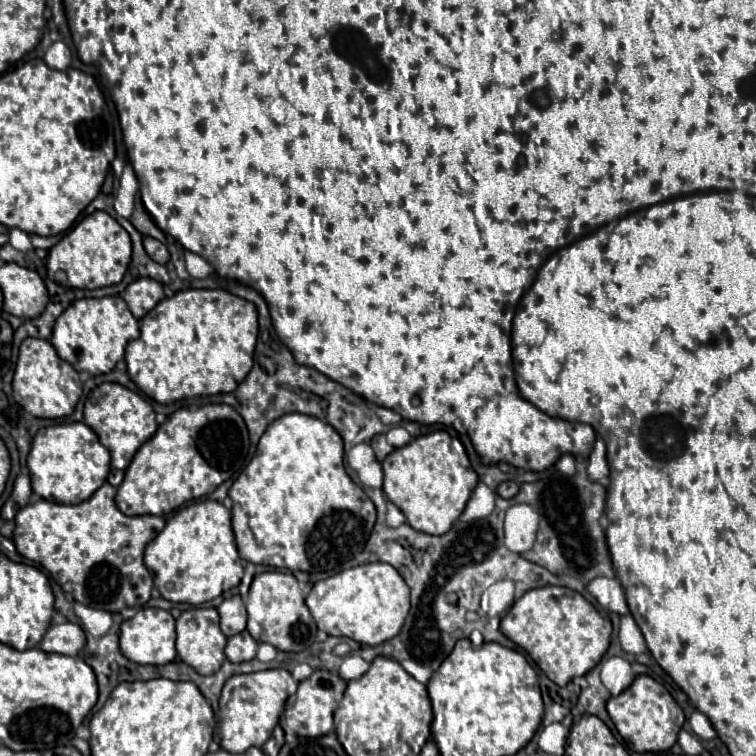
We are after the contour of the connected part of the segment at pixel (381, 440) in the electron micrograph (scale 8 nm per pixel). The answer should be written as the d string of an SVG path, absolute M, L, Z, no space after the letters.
M377 435L377 437L373 437L373 441L371 441L371 447L373 447L373 451L375 451L375 457L379 459L379 461L383 461L391 451L393 451L393 447L385 441L385 435Z

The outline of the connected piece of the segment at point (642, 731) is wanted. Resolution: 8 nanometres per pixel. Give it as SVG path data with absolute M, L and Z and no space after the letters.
M639 675L633 681L633 685L625 689L625 693L611 697L607 701L607 713L611 721L615 723L619 735L627 743L631 743L631 747L639 753L669 751L675 745L677 733L681 731L685 721L683 709L675 703L671 693L649 675Z

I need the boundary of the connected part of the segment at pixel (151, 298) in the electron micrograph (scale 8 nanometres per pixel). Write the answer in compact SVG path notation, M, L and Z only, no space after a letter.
M141 277L141 279L135 279L133 283L129 283L127 289L121 293L121 297L129 305L131 313L137 319L141 319L149 309L153 309L165 297L165 293L163 293L161 283L157 283L155 279L149 279L149 277Z

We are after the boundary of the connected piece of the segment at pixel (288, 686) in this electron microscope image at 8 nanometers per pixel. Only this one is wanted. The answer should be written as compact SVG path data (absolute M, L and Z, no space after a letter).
M267 669L247 675L233 675L219 698L217 730L221 747L229 753L243 753L249 747L261 747L273 733L283 713L285 701L297 691L297 681L287 669Z

